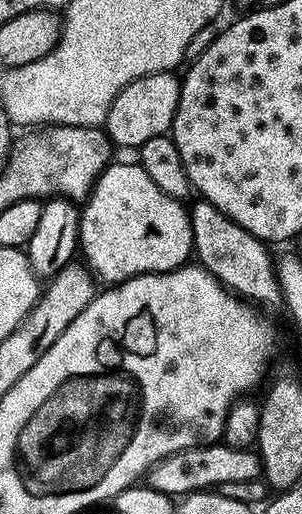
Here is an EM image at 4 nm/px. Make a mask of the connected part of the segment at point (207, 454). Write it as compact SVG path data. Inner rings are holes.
M224 444L190 448L167 456L147 472L146 487L170 496L184 496L189 492L204 491L229 482L245 482L258 479L262 475L262 460L258 451L241 449Z

